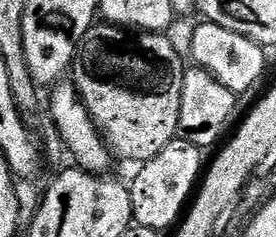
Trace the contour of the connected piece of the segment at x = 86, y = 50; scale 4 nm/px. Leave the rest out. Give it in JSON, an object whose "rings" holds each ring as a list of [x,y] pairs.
{"rings":[[[94,24],[77,43],[71,67],[71,78],[77,93],[112,153],[129,162],[150,162],[159,156],[159,152],[163,152],[163,148],[167,148],[167,144],[174,142],[179,134],[179,104],[183,100],[183,76],[187,63],[181,59],[176,44],[169,36],[165,32],[138,32],[112,24]]]}

